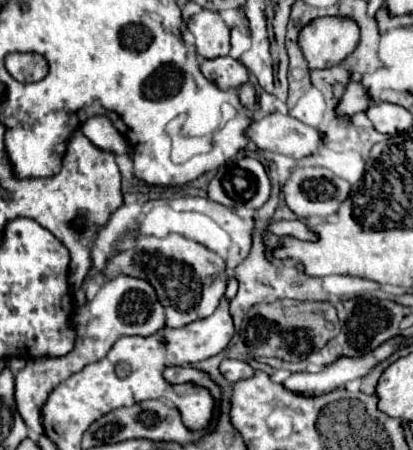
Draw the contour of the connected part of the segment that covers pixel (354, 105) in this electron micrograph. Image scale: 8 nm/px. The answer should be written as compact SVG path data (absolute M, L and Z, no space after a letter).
M349 83L343 101L339 101L339 115L355 115L359 111L367 111L371 101L367 101L365 91L361 87L361 83Z

